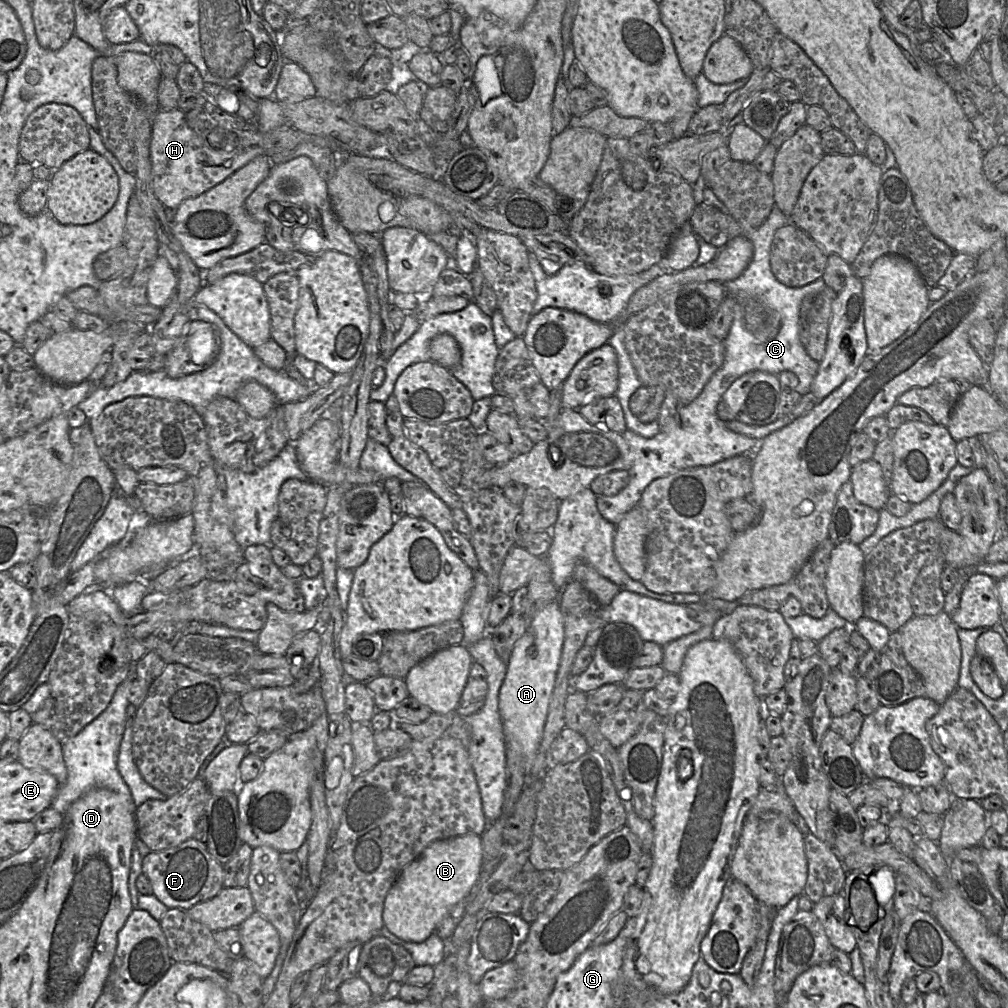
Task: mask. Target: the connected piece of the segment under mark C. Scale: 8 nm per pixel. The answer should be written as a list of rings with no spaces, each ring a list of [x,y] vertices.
[[[701,181],[698,186],[698,202],[708,202],[717,207],[724,214],[728,215],[729,239],[737,236],[747,237],[753,244],[753,258],[744,272],[735,280],[723,283],[727,296],[735,299],[733,322],[727,338],[724,340],[725,357],[722,366],[712,375],[701,393],[689,404],[681,407],[679,412],[678,425],[670,432],[659,432],[652,438],[645,438],[641,435],[626,430],[622,435],[627,441],[632,453],[633,465],[628,471],[630,480],[628,485],[618,494],[613,496],[597,496],[597,508],[601,515],[613,524],[617,524],[623,516],[631,509],[639,505],[642,494],[646,487],[655,479],[674,474],[680,470],[698,466],[711,466],[723,460],[732,458],[744,453],[753,453],[759,447],[760,440],[733,432],[725,426],[716,414],[716,408],[721,401],[723,394],[731,384],[749,372],[764,371],[770,374],[779,375],[782,371],[791,371],[799,379],[795,391],[801,395],[810,391],[811,383],[817,374],[819,363],[813,360],[807,353],[799,338],[800,306],[802,300],[808,295],[818,294],[824,287],[825,281],[820,277],[814,282],[802,287],[788,287],[780,283],[771,271],[770,254],[771,244],[775,232],[788,224],[787,217],[776,205],[772,208],[767,220],[753,231],[744,231],[741,226],[730,215],[728,208],[717,198],[712,188]]]

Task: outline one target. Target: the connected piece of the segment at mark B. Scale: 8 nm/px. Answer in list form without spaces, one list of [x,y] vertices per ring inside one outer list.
[[[465,834],[430,843],[401,871],[387,893],[382,914],[384,926],[404,941],[425,941],[452,908],[470,893],[479,878],[482,862],[479,835]]]

